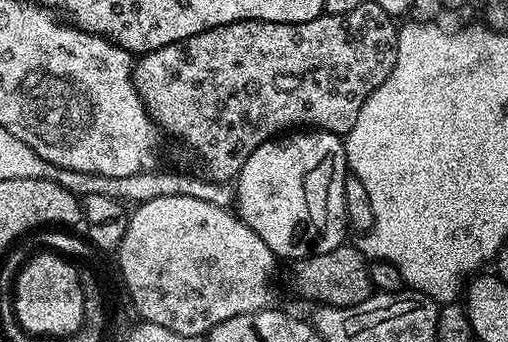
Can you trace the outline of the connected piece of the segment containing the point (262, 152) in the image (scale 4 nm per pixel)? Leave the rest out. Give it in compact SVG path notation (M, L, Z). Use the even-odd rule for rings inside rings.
M291 131L286 135L276 136L272 140L261 143L261 147L257 147L257 151L253 151L253 155L249 155L249 159L245 159L245 163L241 167L239 176L233 185L237 216L253 231L257 231L257 235L261 235L261 239L265 239L269 251L273 251L276 258L291 257L290 259L302 259L304 257L316 257L316 255L325 251L333 251L339 245L344 244L346 237L343 236L349 233L347 212L345 211L345 179L348 175L347 151L344 138L340 134L322 131Z

